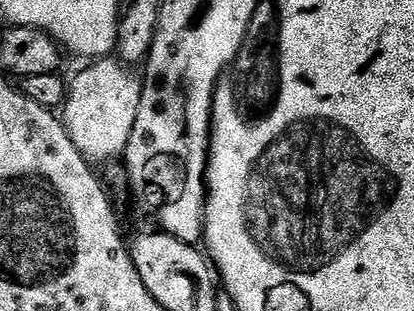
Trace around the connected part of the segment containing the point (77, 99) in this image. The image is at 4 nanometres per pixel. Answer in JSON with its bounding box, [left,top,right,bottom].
[61,58,142,164]

